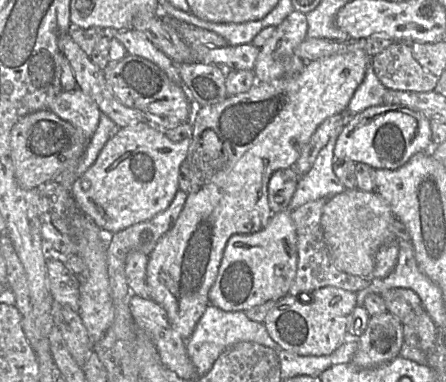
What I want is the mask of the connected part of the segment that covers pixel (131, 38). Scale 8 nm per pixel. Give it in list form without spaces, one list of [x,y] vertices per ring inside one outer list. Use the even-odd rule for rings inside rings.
[[[107,28],[104,30],[104,34],[110,39],[113,37],[120,41],[125,47],[127,54],[142,57],[157,65],[166,73],[174,84],[185,89],[177,69],[178,65],[176,65],[166,54],[157,49],[144,33],[134,29],[118,31]]]

